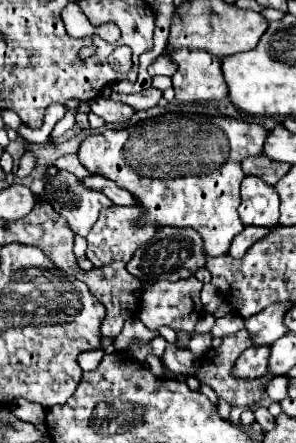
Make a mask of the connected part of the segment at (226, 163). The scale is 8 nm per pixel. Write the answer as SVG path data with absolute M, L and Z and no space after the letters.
M168 113L120 131L104 131L86 137L80 143L78 159L90 173L108 177L134 195L138 207L142 207L142 217L138 219L140 225L152 223L156 227L196 229L204 241L204 255L220 257L228 253L228 243L232 243L234 235L244 229L236 211L240 205L240 181L244 177L240 163L248 155L262 153L266 137L268 131L256 123L196 113Z

